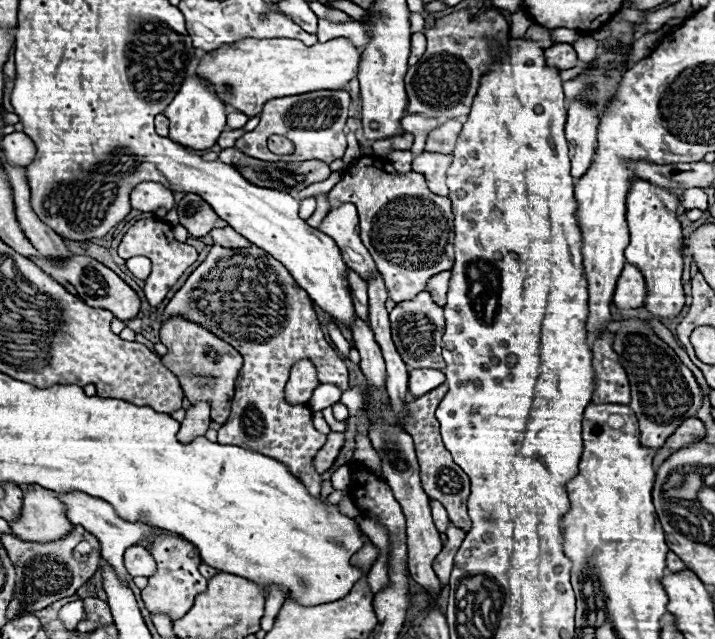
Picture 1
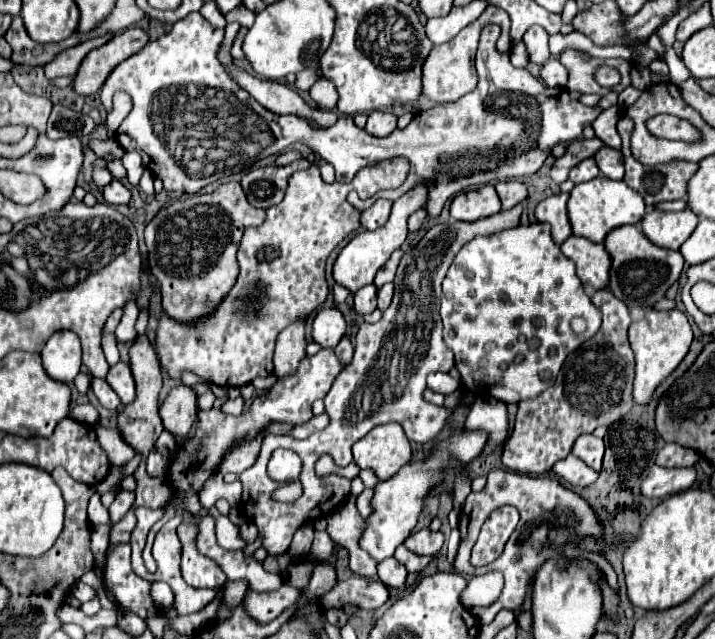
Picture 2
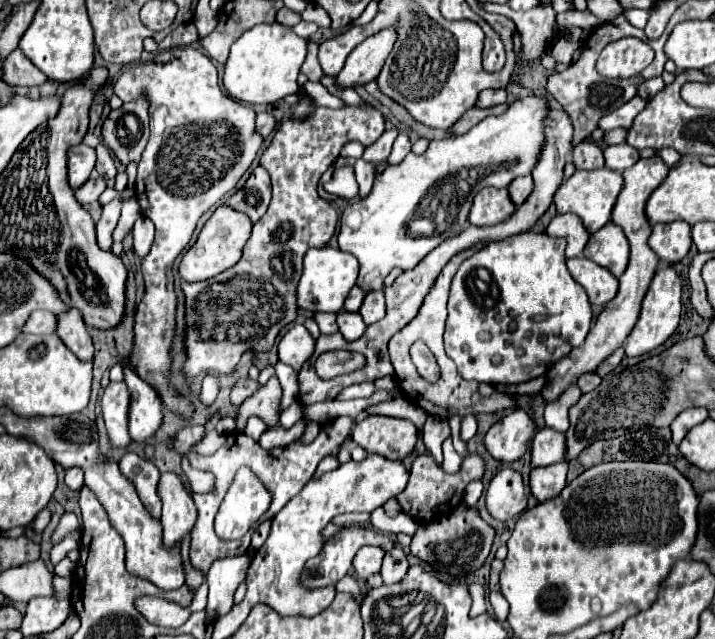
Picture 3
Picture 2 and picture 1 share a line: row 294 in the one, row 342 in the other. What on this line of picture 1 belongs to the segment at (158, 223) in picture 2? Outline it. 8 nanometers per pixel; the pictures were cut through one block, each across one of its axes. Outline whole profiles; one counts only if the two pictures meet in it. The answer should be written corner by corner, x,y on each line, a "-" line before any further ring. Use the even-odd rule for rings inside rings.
170,318
168,322
164,322
160,328
160,340
168,348
168,354
162,356
162,364
176,374
188,402
192,402
192,404
200,402
200,400
208,402
212,408
212,420
218,424
224,424
230,414
230,400
234,396
234,384
236,384
236,378
242,368
242,356
230,344
216,338
212,332
208,332
208,330
196,326
194,322
188,322
184,318

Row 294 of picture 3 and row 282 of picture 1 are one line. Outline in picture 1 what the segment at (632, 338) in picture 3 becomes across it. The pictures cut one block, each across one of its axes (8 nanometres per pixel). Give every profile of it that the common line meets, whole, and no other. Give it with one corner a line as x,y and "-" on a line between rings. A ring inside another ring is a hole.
634,178
632,188
626,198
626,220
630,228
630,244
624,250
626,262
640,268
646,280
646,300
644,308
656,316
672,320
676,318
686,300
682,290
682,224
678,220
678,196
666,188
652,186
640,178

